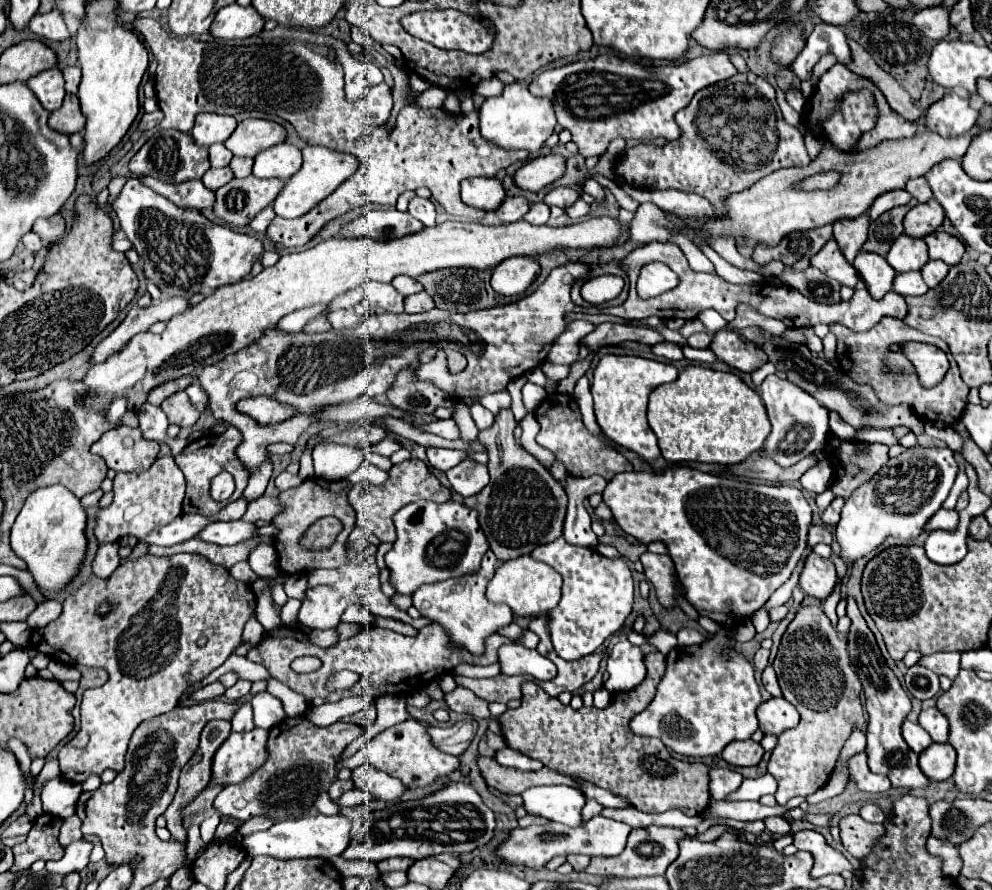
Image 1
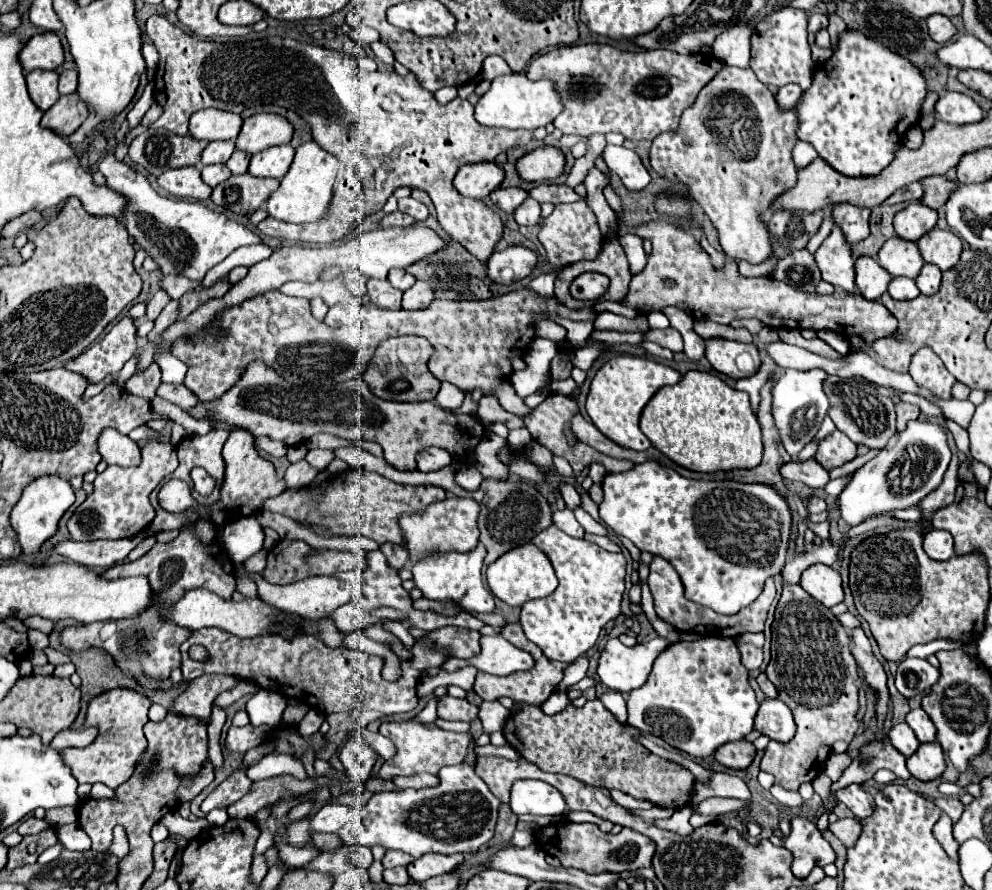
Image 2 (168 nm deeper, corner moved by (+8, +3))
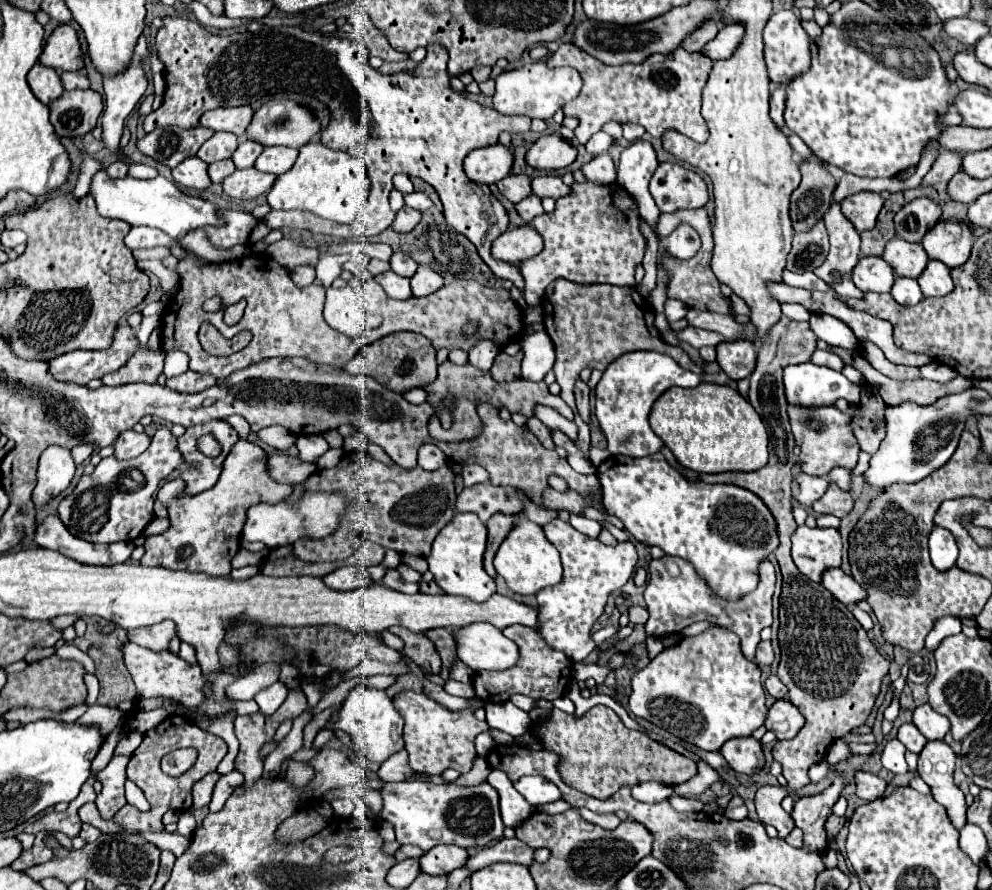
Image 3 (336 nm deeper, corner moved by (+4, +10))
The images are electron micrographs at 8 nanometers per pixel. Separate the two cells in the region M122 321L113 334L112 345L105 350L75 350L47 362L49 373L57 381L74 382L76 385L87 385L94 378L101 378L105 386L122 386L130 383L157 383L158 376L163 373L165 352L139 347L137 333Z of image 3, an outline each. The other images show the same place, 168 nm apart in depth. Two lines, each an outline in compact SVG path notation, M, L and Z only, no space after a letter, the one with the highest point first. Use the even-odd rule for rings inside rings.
M122 321L117 325L113 334L112 345L105 350L75 350L67 354L58 355L58 357L47 362L49 373L57 381L74 382L76 385L87 385L94 378L103 378L107 374L115 372L128 363L128 359L138 351L139 341L137 333L132 327Z
M139 348L128 363L115 372L102 378L105 386L122 386L130 383L157 383L158 376L163 373L165 352L163 349L156 351Z

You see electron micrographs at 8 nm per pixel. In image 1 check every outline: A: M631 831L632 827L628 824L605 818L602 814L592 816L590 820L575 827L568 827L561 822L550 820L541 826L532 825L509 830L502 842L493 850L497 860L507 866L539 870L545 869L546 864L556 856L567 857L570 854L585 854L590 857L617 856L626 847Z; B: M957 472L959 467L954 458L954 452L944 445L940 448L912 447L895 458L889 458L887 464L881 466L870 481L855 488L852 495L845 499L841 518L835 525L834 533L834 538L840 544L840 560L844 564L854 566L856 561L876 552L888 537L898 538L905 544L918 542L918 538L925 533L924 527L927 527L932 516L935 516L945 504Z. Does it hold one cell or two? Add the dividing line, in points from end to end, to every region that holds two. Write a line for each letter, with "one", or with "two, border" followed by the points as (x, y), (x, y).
A: one
B: one

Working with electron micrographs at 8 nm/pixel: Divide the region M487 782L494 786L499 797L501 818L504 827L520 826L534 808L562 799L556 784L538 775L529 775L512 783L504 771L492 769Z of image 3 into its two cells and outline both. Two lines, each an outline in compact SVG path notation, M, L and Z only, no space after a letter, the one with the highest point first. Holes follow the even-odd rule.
M492 769L489 774L487 782L494 786L498 793L502 823L504 827L516 829L532 815L534 807L517 792L504 771Z
M538 775L524 776L513 786L534 808L562 799L562 793L556 784Z

